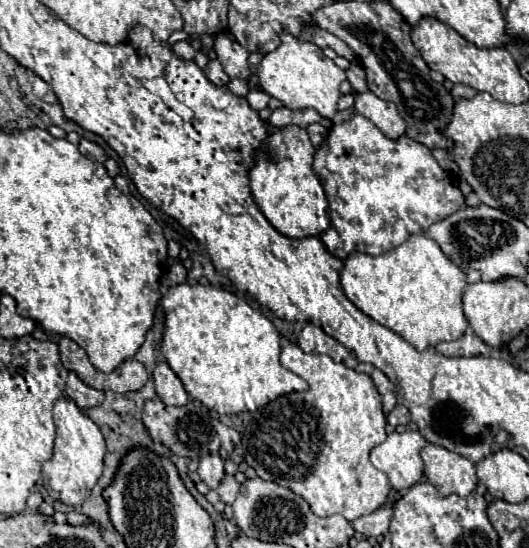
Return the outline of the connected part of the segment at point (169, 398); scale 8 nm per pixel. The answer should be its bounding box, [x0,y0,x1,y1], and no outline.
[152,361,188,406]

